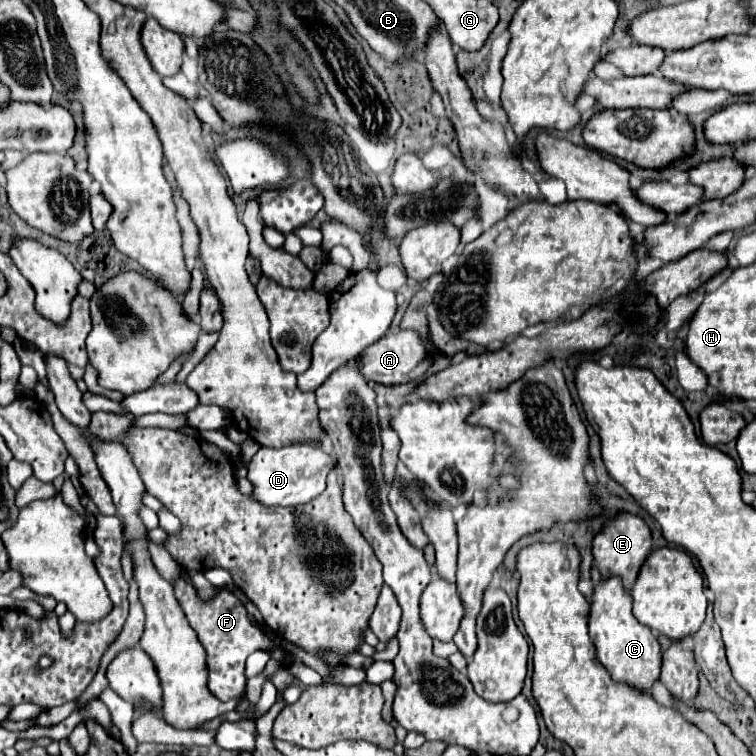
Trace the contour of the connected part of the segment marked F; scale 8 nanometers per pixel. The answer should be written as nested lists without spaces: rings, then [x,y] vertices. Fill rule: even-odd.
[[[176,577],[174,579],[174,593],[176,593],[176,599],[178,599],[184,615],[188,617],[190,627],[196,631],[196,635],[198,635],[204,651],[206,651],[208,689],[214,697],[218,697],[222,701],[230,701],[244,691],[244,685],[246,685],[244,663],[252,651],[269,651],[271,657],[280,664],[286,660],[287,651],[282,646],[274,645],[265,632],[258,628],[253,620],[248,617],[248,611],[242,605],[242,601],[232,591],[218,587],[218,591],[214,593],[212,599],[202,601],[198,597],[198,589],[188,579]]]

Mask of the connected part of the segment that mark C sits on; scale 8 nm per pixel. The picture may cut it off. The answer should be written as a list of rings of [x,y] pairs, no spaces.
[[[612,575],[598,579],[598,583],[594,585],[594,591],[590,595],[588,629],[596,645],[596,655],[600,663],[610,671],[614,681],[626,681],[638,689],[650,691],[660,673],[660,645],[650,635],[650,629],[632,615],[632,599],[624,589],[620,577]]]

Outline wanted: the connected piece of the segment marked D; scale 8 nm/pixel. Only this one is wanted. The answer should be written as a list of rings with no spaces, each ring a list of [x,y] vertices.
[[[298,443],[282,449],[260,447],[248,465],[248,479],[254,483],[254,499],[264,505],[300,505],[326,489],[326,477],[334,467],[336,459],[316,445]]]

